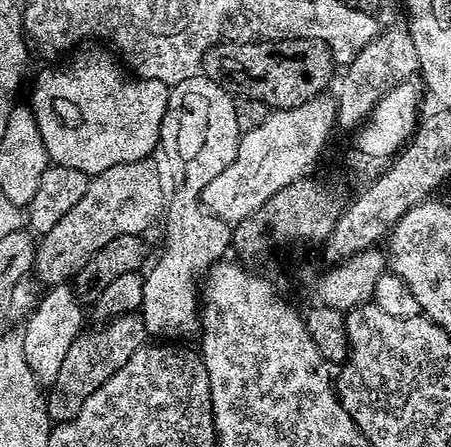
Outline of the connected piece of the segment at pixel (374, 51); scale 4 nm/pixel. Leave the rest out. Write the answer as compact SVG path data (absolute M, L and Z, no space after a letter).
M401 20L380 29L379 35L362 47L349 63L339 84L332 83L329 88L336 103L336 125L341 130L354 131L374 109L377 101L391 89L400 84L418 85L421 80L412 36Z

